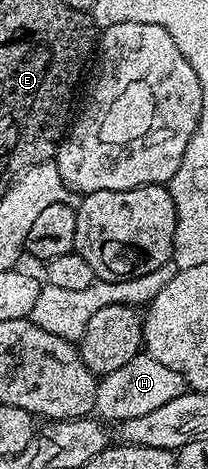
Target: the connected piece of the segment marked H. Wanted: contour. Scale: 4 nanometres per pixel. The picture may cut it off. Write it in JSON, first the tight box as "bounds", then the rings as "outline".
{"bounds":[94,354,185,422],"outline":[[[140,354],[129,358],[125,366],[113,370],[113,374],[105,374],[96,383],[94,411],[98,419],[104,422],[137,418],[141,414],[150,414],[160,406],[165,406],[165,402],[177,398],[184,391],[185,385],[177,370],[169,370],[169,366],[157,362],[157,358]]]}

